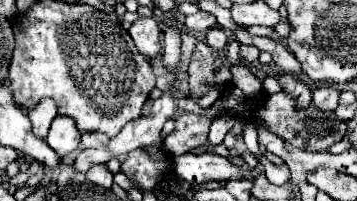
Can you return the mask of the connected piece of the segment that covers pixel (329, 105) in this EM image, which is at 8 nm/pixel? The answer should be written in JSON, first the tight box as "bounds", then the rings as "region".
{"bounds":[312,87,338,111],"region":[[[322,87],[312,91],[312,105],[318,107],[320,111],[334,111],[338,107],[338,91],[332,87]]]}

